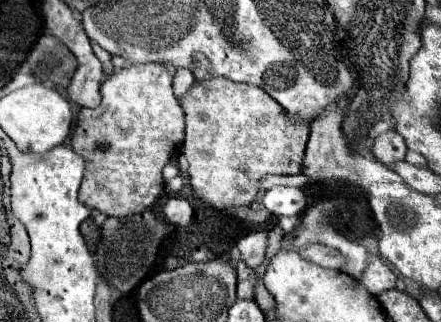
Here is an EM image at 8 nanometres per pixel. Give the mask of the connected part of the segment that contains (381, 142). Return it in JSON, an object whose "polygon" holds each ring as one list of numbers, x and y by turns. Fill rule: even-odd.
{"polygon":[[389,129,387,133,381,133,379,137,375,137,371,151,377,157,377,161,381,161,383,165,391,165,393,161,405,159,407,145,405,145,403,137,399,137,397,131]]}

